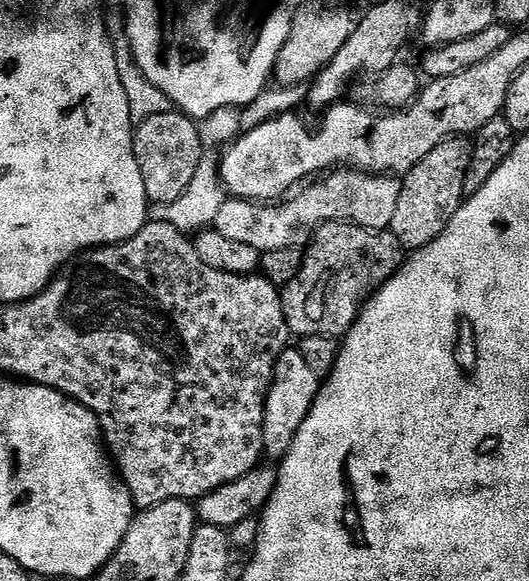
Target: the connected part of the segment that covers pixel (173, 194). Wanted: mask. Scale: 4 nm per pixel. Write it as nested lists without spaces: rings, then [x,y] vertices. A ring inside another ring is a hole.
[[[173,109],[166,113],[158,113],[150,117],[145,123],[135,128],[132,144],[134,145],[134,157],[138,161],[138,169],[142,169],[142,181],[146,185],[149,204],[170,203],[177,201],[190,186],[198,165],[206,156],[201,141],[198,137],[197,124],[179,110]]]

